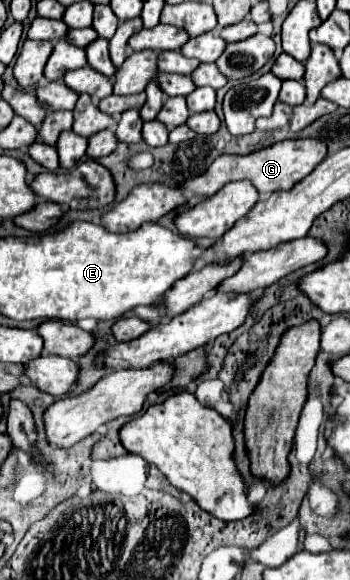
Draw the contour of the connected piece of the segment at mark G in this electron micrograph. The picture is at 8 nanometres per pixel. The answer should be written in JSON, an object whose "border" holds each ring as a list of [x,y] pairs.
{"border":[[[286,139],[280,143],[274,143],[272,147],[260,149],[250,155],[220,155],[204,175],[194,177],[182,185],[182,191],[190,189],[194,195],[214,195],[218,193],[226,183],[248,179],[256,185],[260,193],[274,193],[274,191],[288,191],[296,183],[300,183],[306,175],[312,173],[312,169],[324,161],[328,153],[328,147],[320,139]]]}

